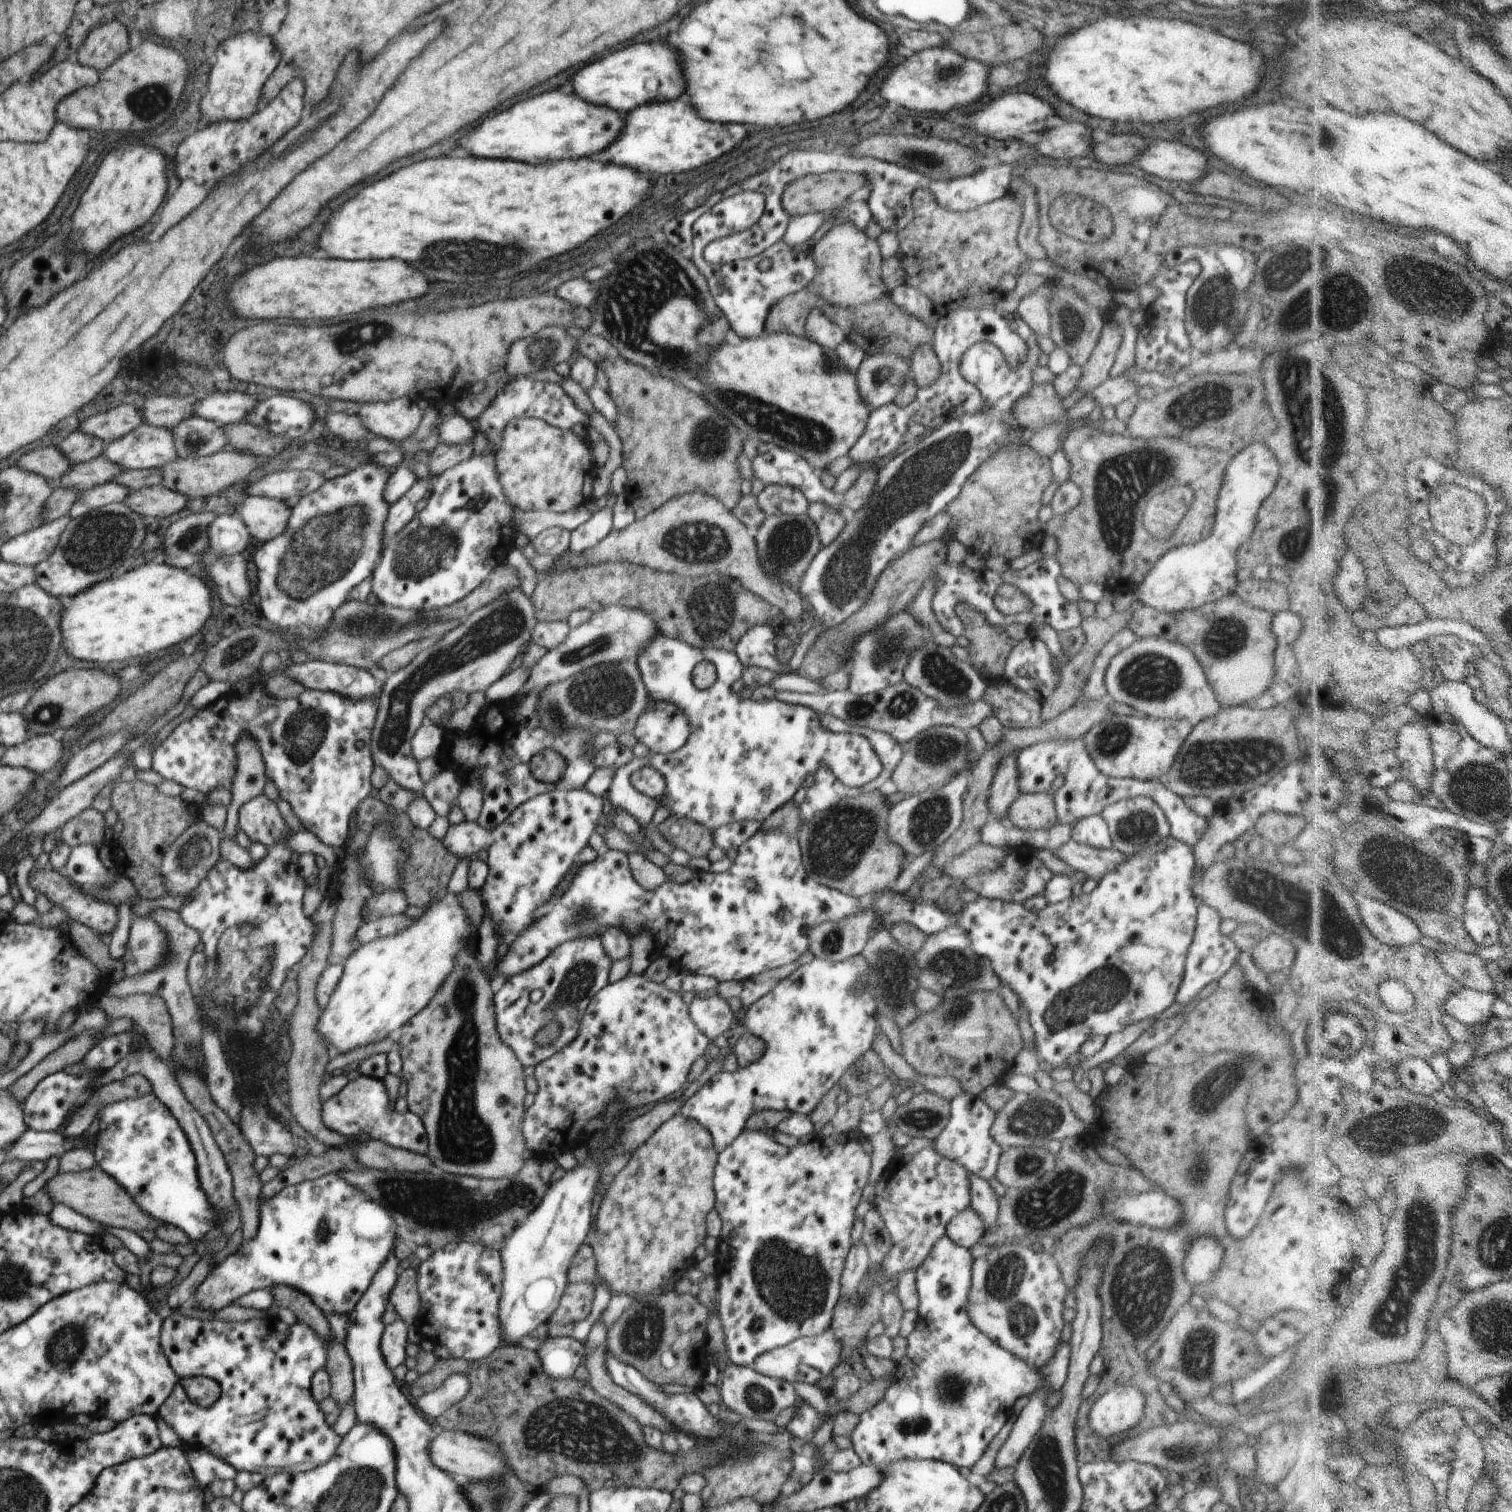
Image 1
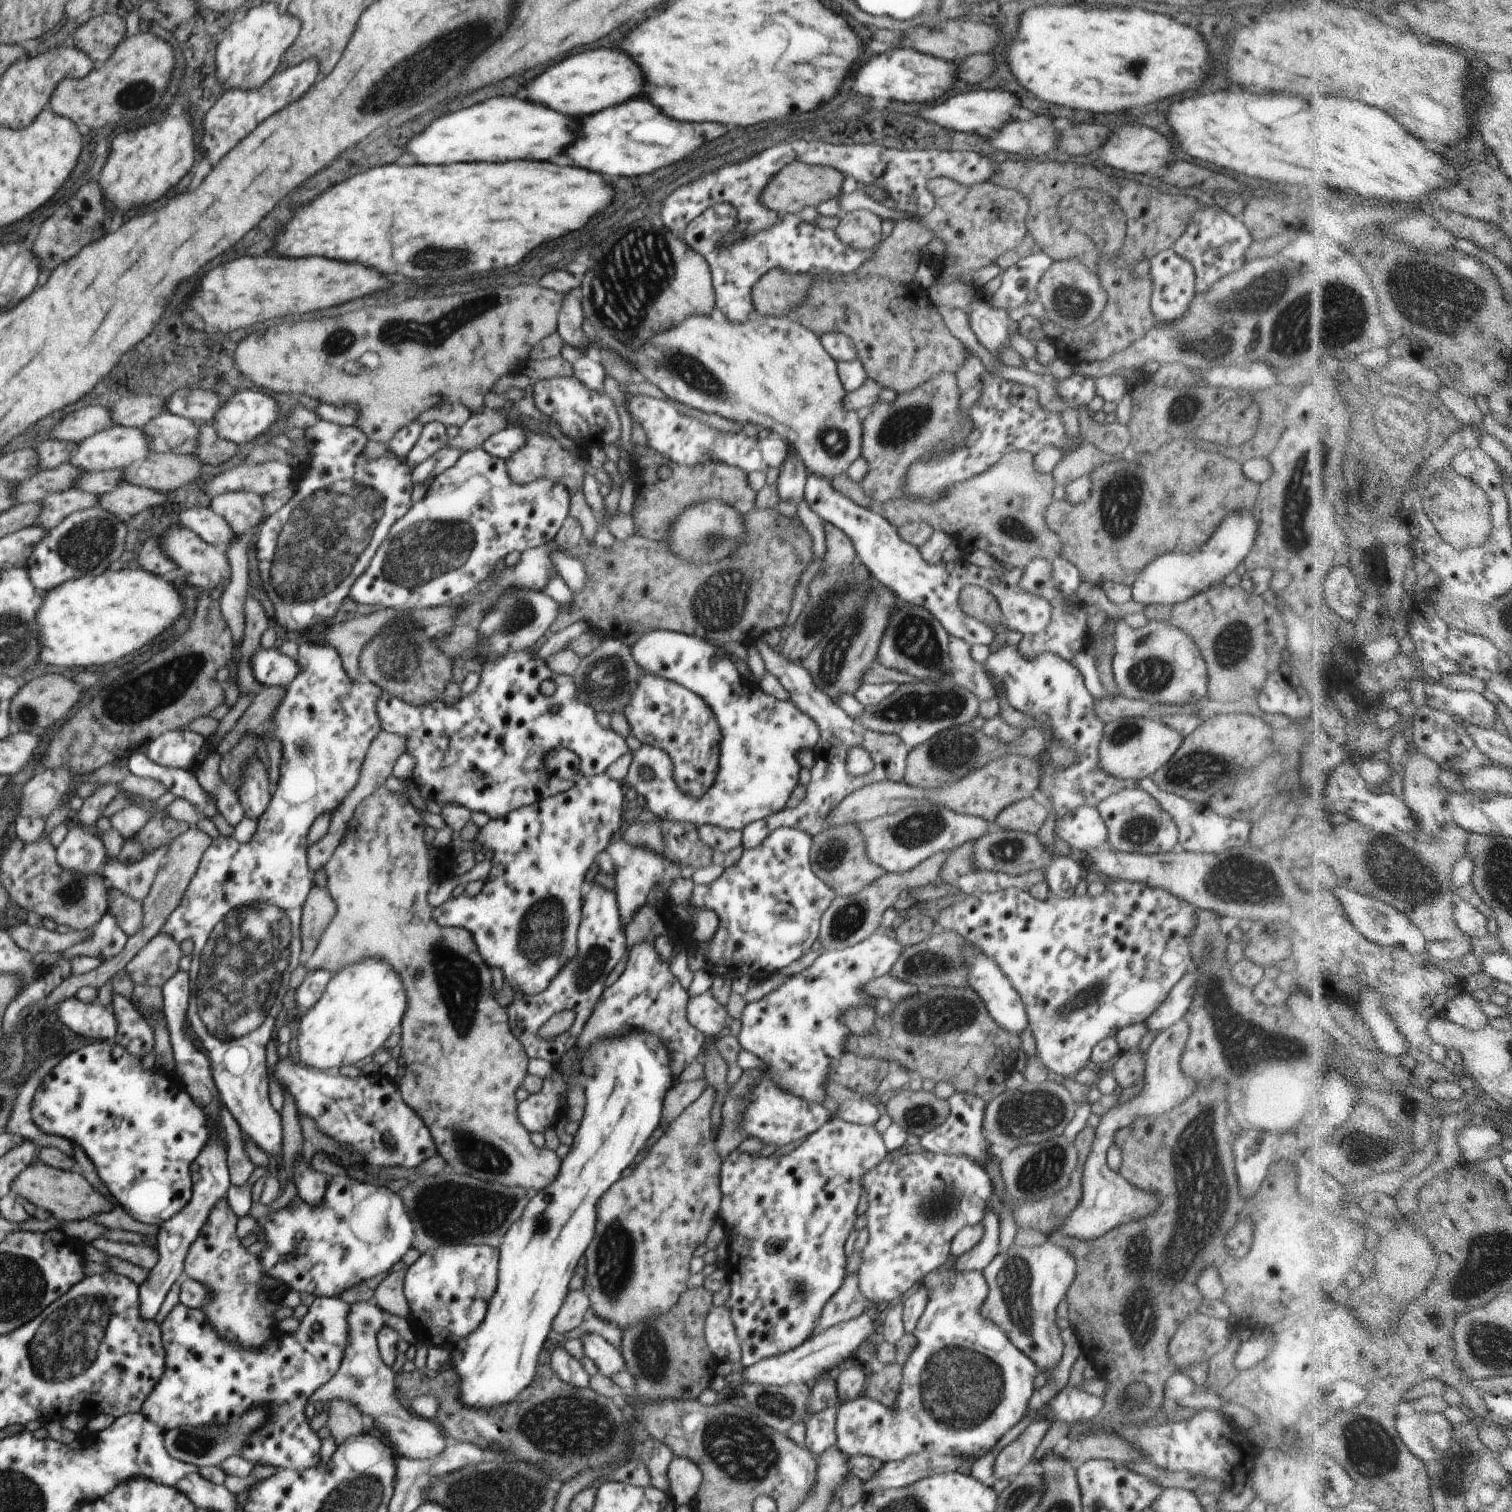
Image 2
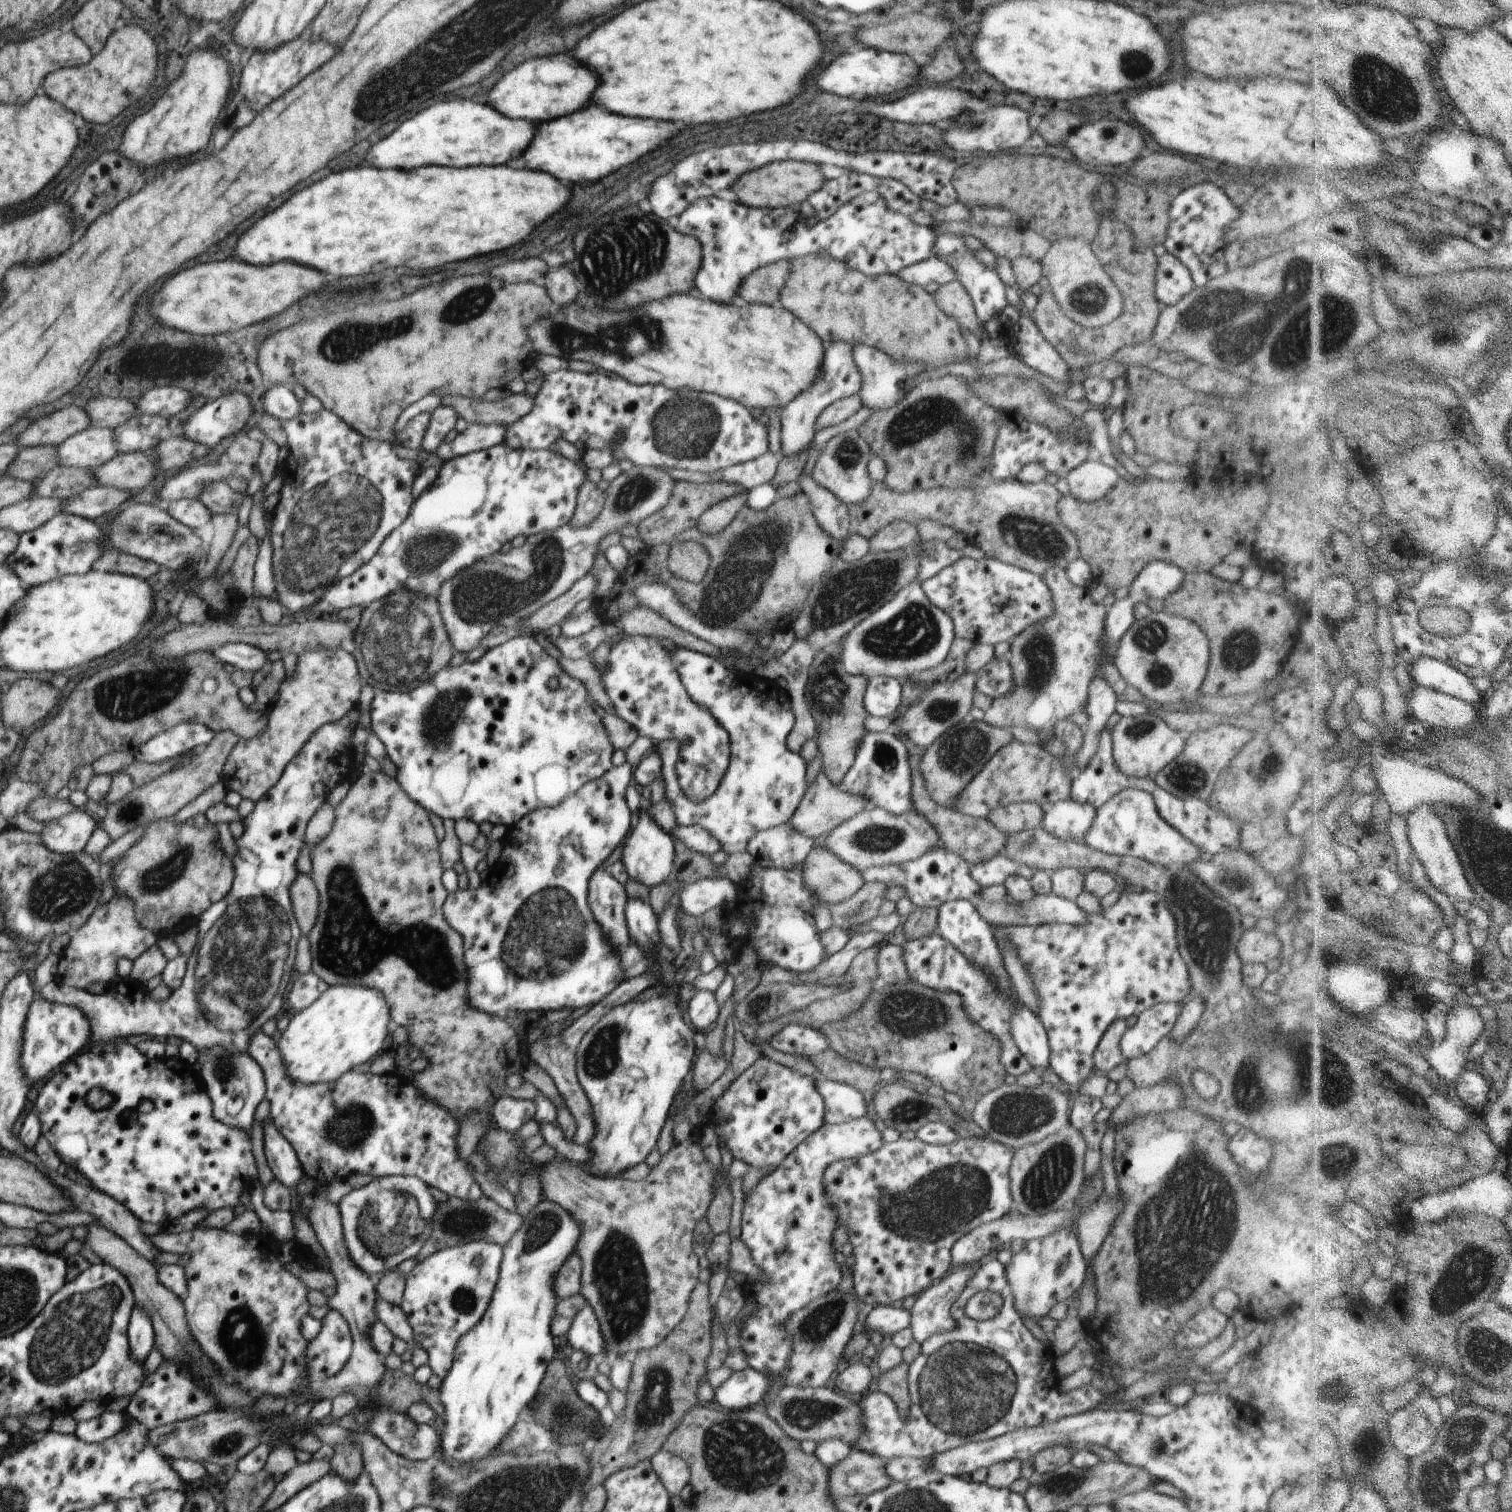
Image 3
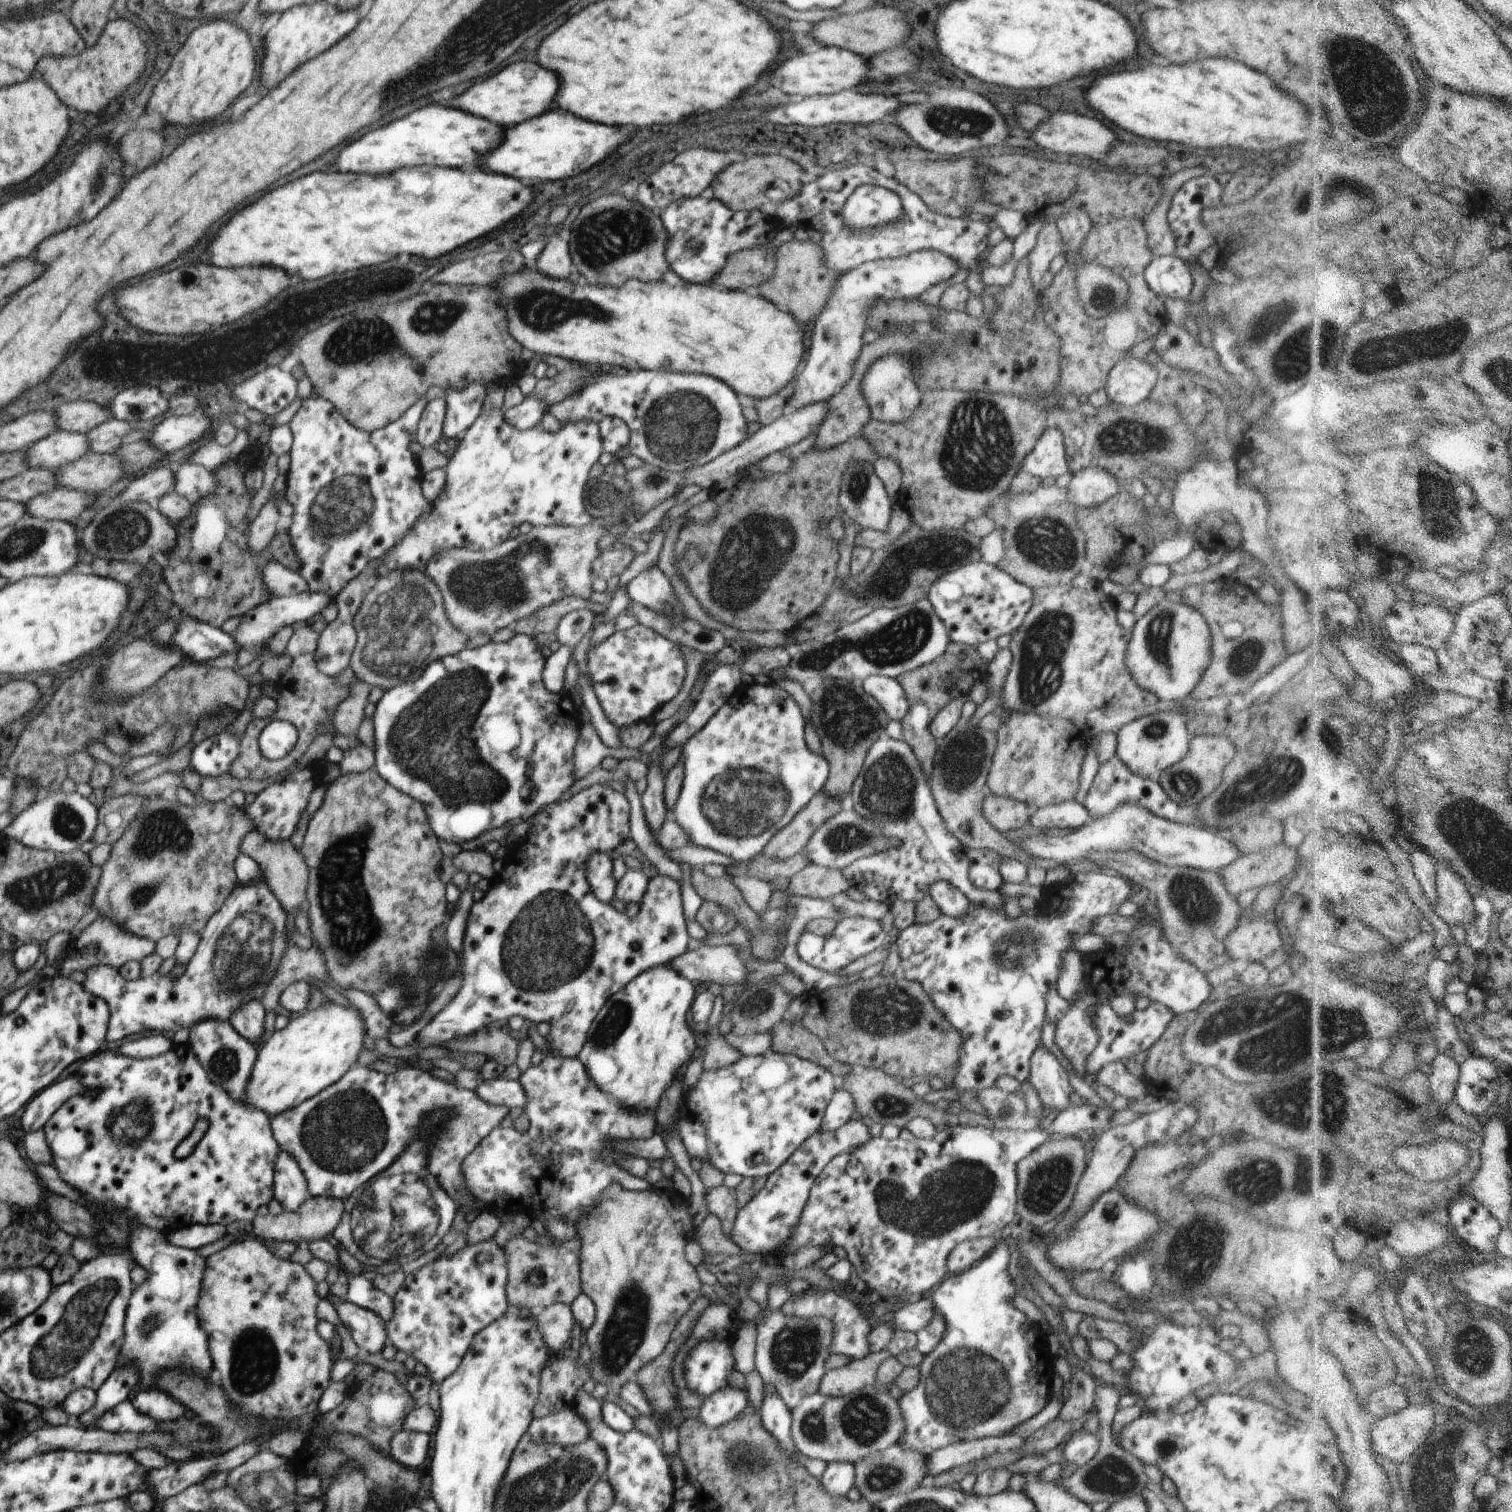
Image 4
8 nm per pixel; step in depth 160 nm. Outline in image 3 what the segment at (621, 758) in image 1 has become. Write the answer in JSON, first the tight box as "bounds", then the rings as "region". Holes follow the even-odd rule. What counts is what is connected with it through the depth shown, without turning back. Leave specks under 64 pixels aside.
{"bounds":[370,635,614,826],"region":[[[533,635],[531,636],[518,636],[512,638],[500,646],[488,649],[483,656],[474,662],[464,662],[462,666],[449,666],[442,668],[436,672],[430,680],[422,682],[421,686],[412,689],[409,687],[409,692],[392,692],[382,690],[375,694],[370,706],[370,726],[374,734],[378,736],[382,744],[386,748],[388,758],[396,766],[396,780],[400,784],[400,788],[406,792],[406,795],[411,798],[413,802],[422,806],[428,813],[433,812],[442,820],[450,818],[450,820],[460,820],[460,818],[470,818],[472,822],[479,825],[482,822],[489,822],[492,826],[506,825],[511,826],[522,819],[522,816],[530,814],[538,808],[554,807],[560,802],[563,802],[576,794],[586,782],[591,782],[602,778],[607,774],[611,768],[614,748],[610,746],[606,728],[602,726],[602,720],[594,712],[592,706],[593,699],[588,695],[588,690],[583,682],[568,676],[558,660],[552,658],[547,650],[544,650],[538,642],[536,642]],[[551,678],[558,678],[560,686],[552,690],[549,688],[548,683]]]}

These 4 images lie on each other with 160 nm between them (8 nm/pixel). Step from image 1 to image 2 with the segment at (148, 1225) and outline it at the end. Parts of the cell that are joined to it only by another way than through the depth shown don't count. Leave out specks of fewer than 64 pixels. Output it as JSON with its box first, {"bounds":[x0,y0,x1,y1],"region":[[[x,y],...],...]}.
{"bounds":[10,1162,112,1221],"region":[[[37,1162],[28,1166],[10,1184],[11,1193],[17,1198],[27,1200],[36,1207],[50,1212],[54,1218],[62,1221],[82,1221],[84,1219],[110,1212],[112,1202],[95,1190],[82,1176],[79,1169],[66,1171]]]}

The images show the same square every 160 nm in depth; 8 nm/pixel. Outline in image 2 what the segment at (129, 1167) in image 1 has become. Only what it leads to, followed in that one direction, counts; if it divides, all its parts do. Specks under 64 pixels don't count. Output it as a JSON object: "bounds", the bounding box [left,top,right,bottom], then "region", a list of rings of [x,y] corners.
{"bounds":[31,1042,228,1227],"region":[[[90,1042],[66,1054],[46,1074],[34,1094],[31,1118],[41,1132],[62,1137],[79,1147],[94,1164],[111,1196],[130,1216],[138,1222],[160,1227],[192,1199],[190,1166],[202,1152],[210,1134],[222,1134],[226,1152],[228,1141],[224,1126],[218,1126],[210,1114],[204,1114],[204,1110],[188,1094],[180,1076],[171,1076],[171,1072],[164,1068],[142,1068],[142,1058],[132,1056],[116,1042]]]}

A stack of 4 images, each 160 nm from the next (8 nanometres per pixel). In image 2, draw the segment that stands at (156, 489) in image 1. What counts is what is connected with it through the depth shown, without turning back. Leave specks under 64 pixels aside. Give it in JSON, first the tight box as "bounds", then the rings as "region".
{"bounds":[98,483,168,518],"region":[[[124,483],[113,491],[104,493],[98,505],[121,518],[121,516],[134,516],[150,508],[162,506],[166,500],[168,500],[167,493]]]}

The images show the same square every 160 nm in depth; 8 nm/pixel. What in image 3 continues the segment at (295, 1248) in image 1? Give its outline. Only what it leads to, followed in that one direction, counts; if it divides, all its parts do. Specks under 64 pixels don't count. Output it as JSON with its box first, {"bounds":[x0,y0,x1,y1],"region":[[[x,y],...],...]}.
{"bounds":[338,1175,440,1278],"region":[[[389,1175],[377,1177],[340,1200],[338,1210],[348,1256],[362,1272],[377,1278],[379,1273],[414,1259],[422,1250],[432,1234],[428,1221],[440,1206],[430,1192],[431,1187],[428,1182],[414,1176]]]}

